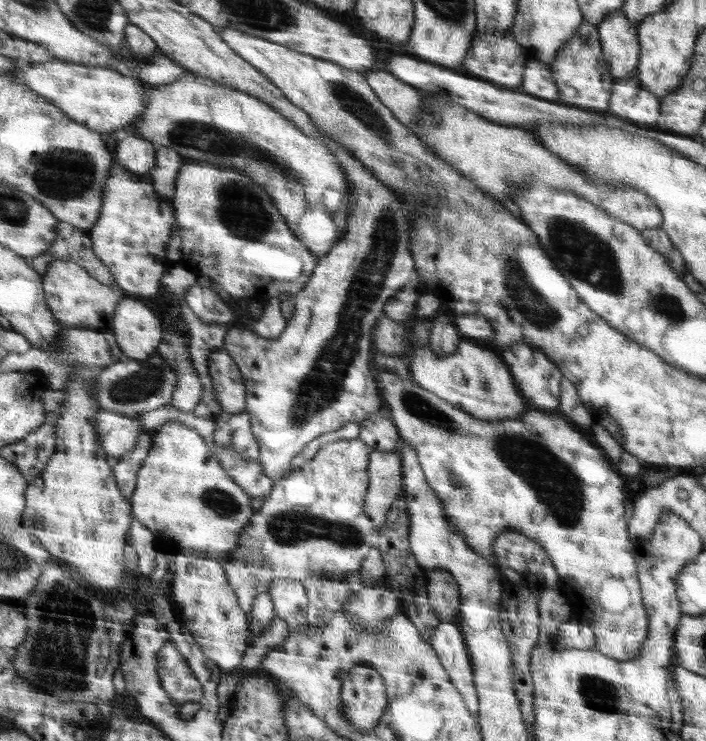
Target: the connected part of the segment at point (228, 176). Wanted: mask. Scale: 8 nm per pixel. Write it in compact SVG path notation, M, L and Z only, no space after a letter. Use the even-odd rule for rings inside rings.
M185 159L176 178L172 204L181 240L178 262L195 274L208 275L230 294L231 300L257 297L262 292L274 297L282 293L295 295L305 288L314 268L317 268L317 254L294 235L293 229L274 205L268 189L254 182L248 174L236 169L222 169L206 161Z

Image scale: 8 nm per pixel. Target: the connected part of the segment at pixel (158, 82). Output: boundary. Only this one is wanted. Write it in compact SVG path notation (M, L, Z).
M160 52L152 62L147 62L140 68L140 79L148 86L162 86L172 84L189 73L192 72Z

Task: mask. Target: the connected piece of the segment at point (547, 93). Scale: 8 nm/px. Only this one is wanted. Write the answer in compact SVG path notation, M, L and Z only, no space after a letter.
M530 58L526 64L526 80L522 80L524 93L530 96L542 96L544 100L552 101L556 98L554 78L550 78L549 64L541 60Z

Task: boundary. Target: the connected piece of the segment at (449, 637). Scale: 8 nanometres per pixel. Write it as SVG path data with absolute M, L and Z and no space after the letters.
M440 621L431 640L441 664L449 673L452 684L465 700L466 708L476 718L479 711L478 694L473 680L473 666L469 660L462 633L454 623Z

